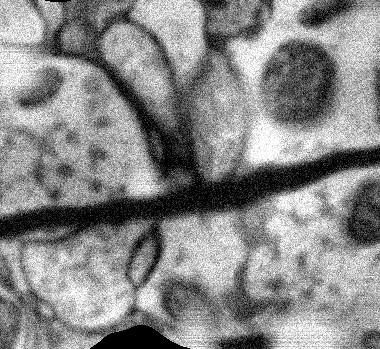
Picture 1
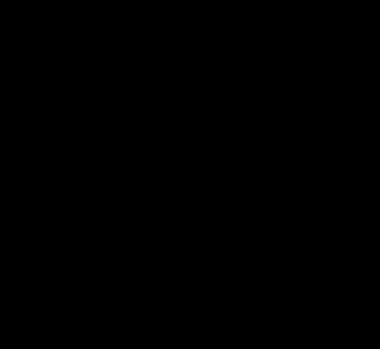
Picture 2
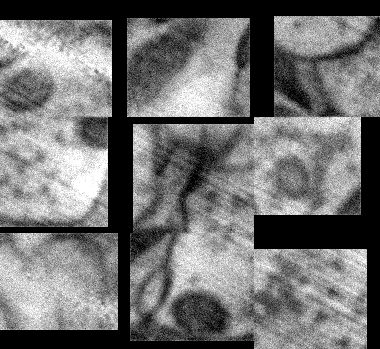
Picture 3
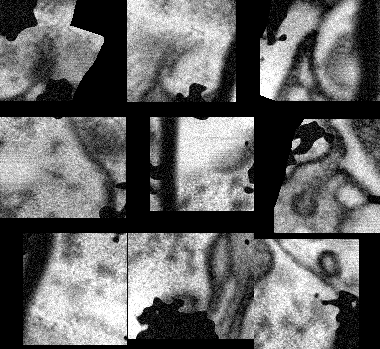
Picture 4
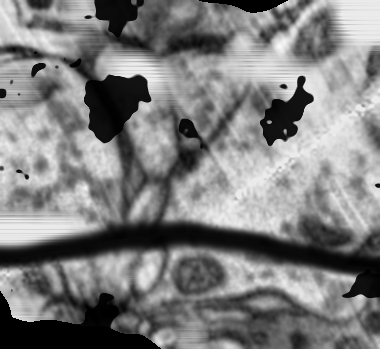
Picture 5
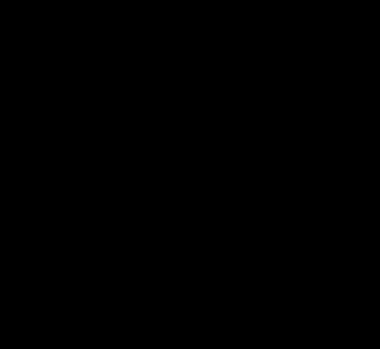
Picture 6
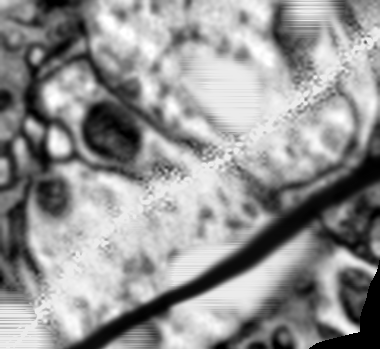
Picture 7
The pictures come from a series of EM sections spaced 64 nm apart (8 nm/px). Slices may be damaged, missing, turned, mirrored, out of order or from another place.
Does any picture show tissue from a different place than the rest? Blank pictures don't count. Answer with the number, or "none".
none

